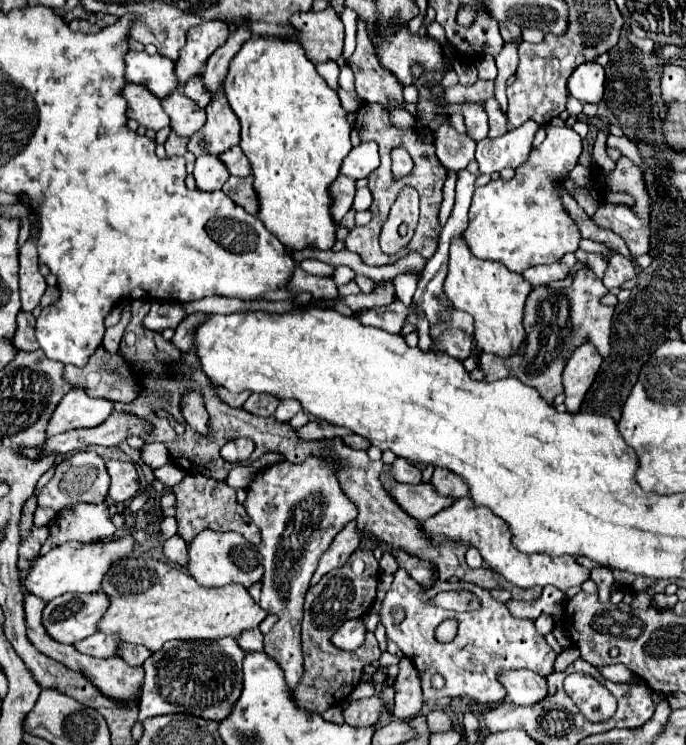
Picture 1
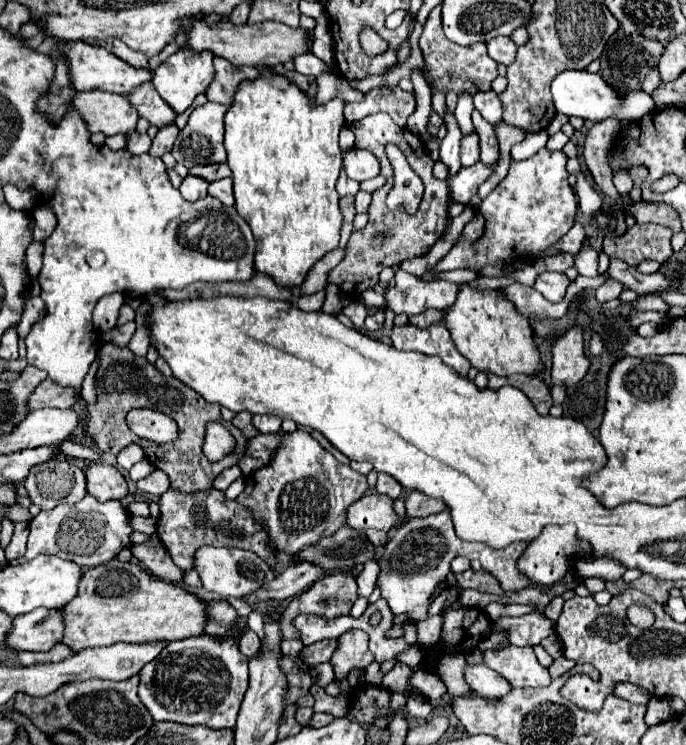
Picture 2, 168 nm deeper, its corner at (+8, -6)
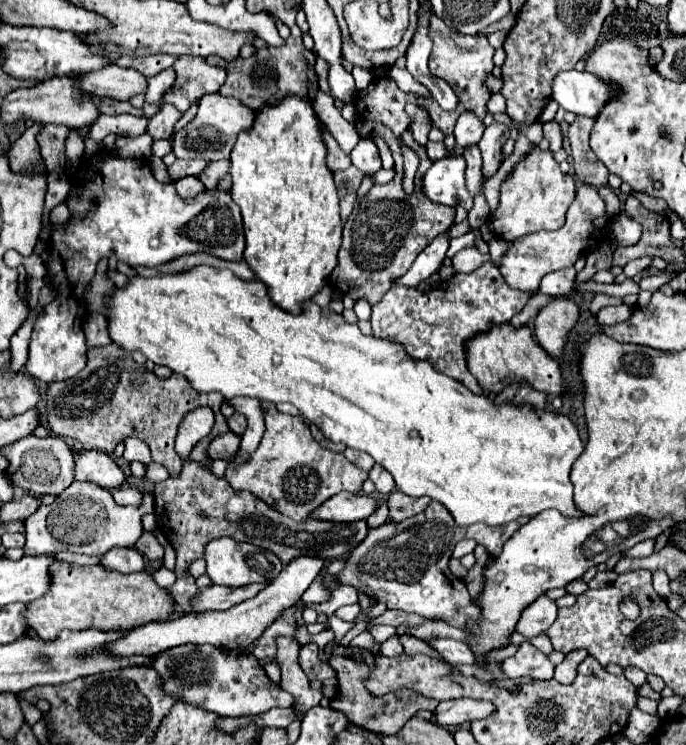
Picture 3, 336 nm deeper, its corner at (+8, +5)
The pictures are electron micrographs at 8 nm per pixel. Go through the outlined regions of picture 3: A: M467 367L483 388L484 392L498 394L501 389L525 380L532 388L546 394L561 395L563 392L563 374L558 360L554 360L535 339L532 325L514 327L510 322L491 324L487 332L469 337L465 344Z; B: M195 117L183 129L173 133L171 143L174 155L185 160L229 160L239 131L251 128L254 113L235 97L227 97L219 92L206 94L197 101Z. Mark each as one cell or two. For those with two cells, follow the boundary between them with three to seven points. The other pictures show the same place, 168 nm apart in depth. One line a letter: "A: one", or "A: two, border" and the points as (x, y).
A: one
B: one

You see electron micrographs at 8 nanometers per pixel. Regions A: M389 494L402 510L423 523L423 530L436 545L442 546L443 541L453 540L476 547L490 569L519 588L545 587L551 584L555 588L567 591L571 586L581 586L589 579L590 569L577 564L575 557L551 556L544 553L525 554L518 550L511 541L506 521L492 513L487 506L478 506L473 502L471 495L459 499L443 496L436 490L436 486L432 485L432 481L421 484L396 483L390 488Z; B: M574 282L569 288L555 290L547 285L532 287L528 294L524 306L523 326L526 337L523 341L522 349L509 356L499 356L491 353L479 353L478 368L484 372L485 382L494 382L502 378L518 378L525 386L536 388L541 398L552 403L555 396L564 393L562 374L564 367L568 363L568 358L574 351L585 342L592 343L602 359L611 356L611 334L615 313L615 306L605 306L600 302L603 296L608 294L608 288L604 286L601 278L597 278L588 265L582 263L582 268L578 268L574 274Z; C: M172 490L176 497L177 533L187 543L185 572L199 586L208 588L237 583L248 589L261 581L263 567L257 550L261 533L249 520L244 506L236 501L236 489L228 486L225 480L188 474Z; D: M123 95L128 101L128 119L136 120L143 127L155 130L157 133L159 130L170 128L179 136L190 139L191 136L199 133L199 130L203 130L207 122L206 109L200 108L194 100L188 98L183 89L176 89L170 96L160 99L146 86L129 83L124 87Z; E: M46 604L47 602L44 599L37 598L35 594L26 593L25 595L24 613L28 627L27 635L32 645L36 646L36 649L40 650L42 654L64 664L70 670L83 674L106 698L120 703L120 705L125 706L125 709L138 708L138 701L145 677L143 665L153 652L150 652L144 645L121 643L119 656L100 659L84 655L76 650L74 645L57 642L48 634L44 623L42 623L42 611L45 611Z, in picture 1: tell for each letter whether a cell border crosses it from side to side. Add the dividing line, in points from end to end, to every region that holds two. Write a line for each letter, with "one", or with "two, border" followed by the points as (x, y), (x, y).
A: two, border (457, 499), (439, 512), (422, 522)
B: one
C: two, border (187, 543), (200, 531), (210, 528), (219, 531), (231, 530), (239, 532), (257, 546)
D: two, border (161, 99), (161, 106), (170, 119), (170, 127)
E: two, border (118, 657), (121, 657), (129, 664), (142, 665)

